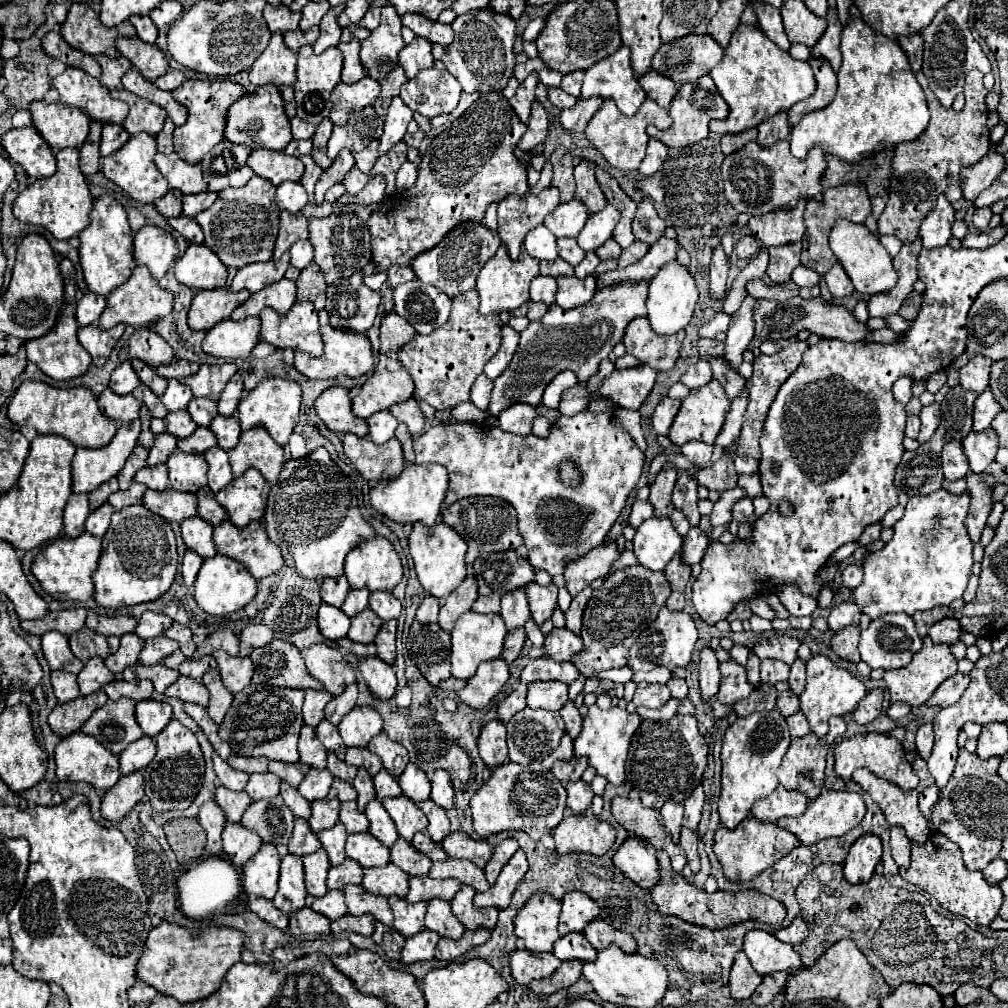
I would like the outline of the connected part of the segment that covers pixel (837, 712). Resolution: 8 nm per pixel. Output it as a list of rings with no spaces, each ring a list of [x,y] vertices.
[[[822,654],[812,656],[806,662],[806,670],[808,670],[808,678],[806,678],[806,690],[800,694],[800,712],[806,716],[806,720],[812,728],[812,734],[822,738],[828,732],[828,720],[832,716],[844,716],[844,714],[854,712],[856,704],[866,696],[866,688],[848,670],[834,666]]]

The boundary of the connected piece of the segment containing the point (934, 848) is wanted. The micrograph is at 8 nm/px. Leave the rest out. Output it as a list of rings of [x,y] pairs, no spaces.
[[[940,832],[930,834],[924,848],[912,848],[910,868],[906,868],[906,870],[902,868],[900,876],[906,882],[918,886],[920,890],[926,890],[928,894],[932,894],[940,902],[940,906],[948,908],[952,914],[966,916],[974,924],[988,926],[998,916],[998,910],[1002,906],[1002,898],[1004,898],[1002,890],[1000,890],[1000,886],[986,884],[986,880],[982,878],[982,872],[968,870],[962,864],[960,848],[954,842],[950,842],[950,846],[946,846],[944,838],[946,836]]]

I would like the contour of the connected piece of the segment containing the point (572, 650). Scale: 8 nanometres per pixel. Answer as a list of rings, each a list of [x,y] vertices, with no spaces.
[[[554,628],[544,642],[546,654],[556,662],[570,662],[582,650],[582,638],[568,632],[568,628]]]

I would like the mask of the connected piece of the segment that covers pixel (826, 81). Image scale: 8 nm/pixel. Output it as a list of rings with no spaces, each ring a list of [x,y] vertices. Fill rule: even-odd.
[[[810,60],[810,66],[816,74],[818,92],[814,92],[814,96],[810,100],[802,100],[794,108],[790,108],[790,112],[788,112],[790,128],[794,128],[802,120],[804,114],[826,108],[834,100],[834,94],[836,94],[836,74],[834,74],[834,70],[828,64],[824,64],[824,60]]]

